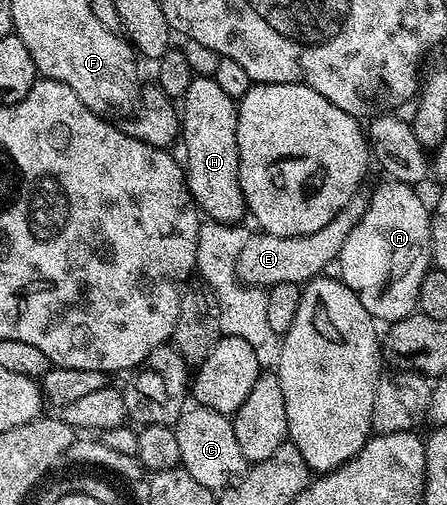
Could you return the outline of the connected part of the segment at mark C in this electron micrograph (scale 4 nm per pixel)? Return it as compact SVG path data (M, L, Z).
M188 406L173 424L177 446L181 449L179 462L201 485L212 489L226 489L246 472L249 464L245 453L237 446L234 422L228 416L208 407Z

